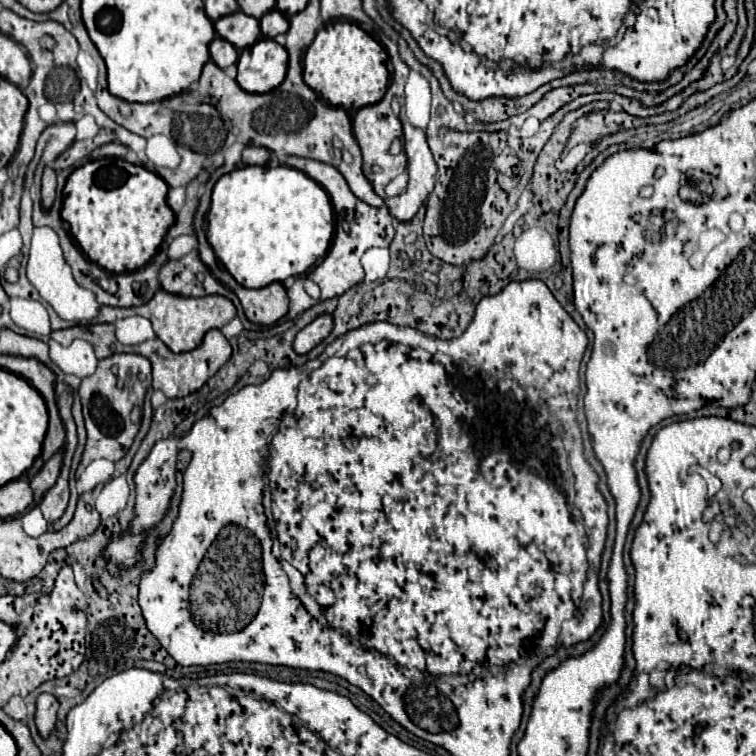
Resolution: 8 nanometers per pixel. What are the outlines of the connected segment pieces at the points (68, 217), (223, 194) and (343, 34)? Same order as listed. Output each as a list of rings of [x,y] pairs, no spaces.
[[[101,158],[101,160],[91,160],[77,168],[65,184],[65,198],[63,198],[63,208],[61,208],[61,218],[69,222],[69,230],[73,238],[77,240],[79,248],[83,254],[99,264],[101,268],[109,272],[133,272],[141,266],[145,266],[157,252],[159,244],[163,242],[165,232],[169,226],[175,222],[173,210],[167,206],[167,184],[161,176],[155,172],[149,172],[143,166],[129,164],[123,158]]]
[[[289,166],[235,168],[215,184],[207,212],[207,242],[217,260],[245,288],[265,288],[273,282],[307,274],[327,254],[333,230],[333,208],[327,192],[315,180]]]
[[[331,22],[325,24],[313,44],[305,52],[303,78],[309,88],[319,92],[323,100],[333,108],[359,110],[377,104],[387,90],[387,52],[357,24],[353,22]]]

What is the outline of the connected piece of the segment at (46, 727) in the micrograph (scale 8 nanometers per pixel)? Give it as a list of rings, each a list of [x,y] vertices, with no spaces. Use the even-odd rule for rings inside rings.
[[[41,694],[37,698],[37,712],[35,712],[35,726],[41,734],[41,738],[47,738],[53,728],[55,728],[55,720],[57,720],[57,698],[53,694]]]

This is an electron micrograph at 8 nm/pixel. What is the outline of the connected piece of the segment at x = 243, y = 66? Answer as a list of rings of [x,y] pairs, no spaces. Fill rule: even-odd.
[[[259,40],[241,50],[237,60],[237,84],[251,94],[277,88],[287,72],[287,50],[275,40]]]

